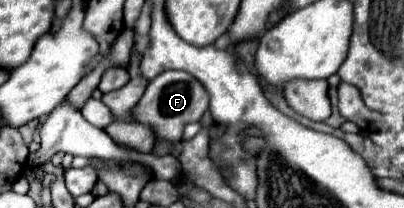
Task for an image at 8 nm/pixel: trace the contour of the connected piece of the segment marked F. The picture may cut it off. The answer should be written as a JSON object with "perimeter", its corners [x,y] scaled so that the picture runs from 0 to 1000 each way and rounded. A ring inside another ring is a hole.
{"perimeter":[[[413,337],[369,394],[344,510],[334,519],[339,529],[334,558],[349,596],[369,596],[389,654],[418,683],[438,683],[448,673],[453,606],[498,577],[512,519],[517,519],[517,452],[507,442],[507,423],[493,404],[488,375],[468,365],[468,346]]]}

